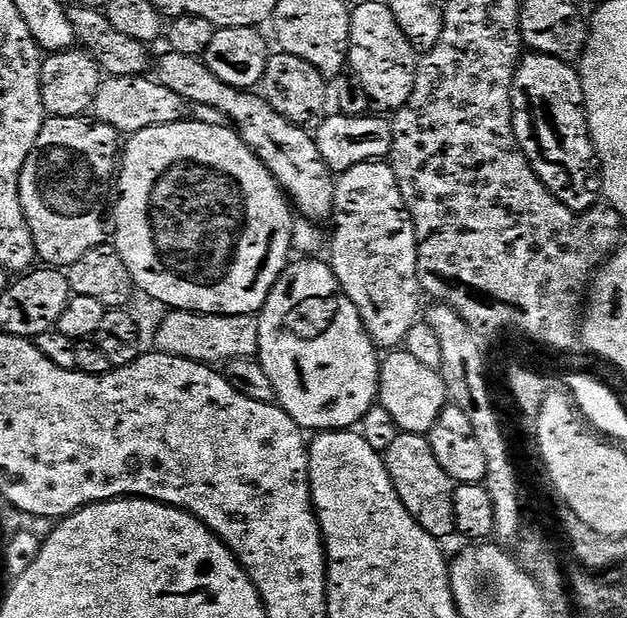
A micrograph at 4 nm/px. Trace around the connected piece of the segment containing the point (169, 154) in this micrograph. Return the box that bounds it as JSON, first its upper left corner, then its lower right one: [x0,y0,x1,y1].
[111,120,283,315]

